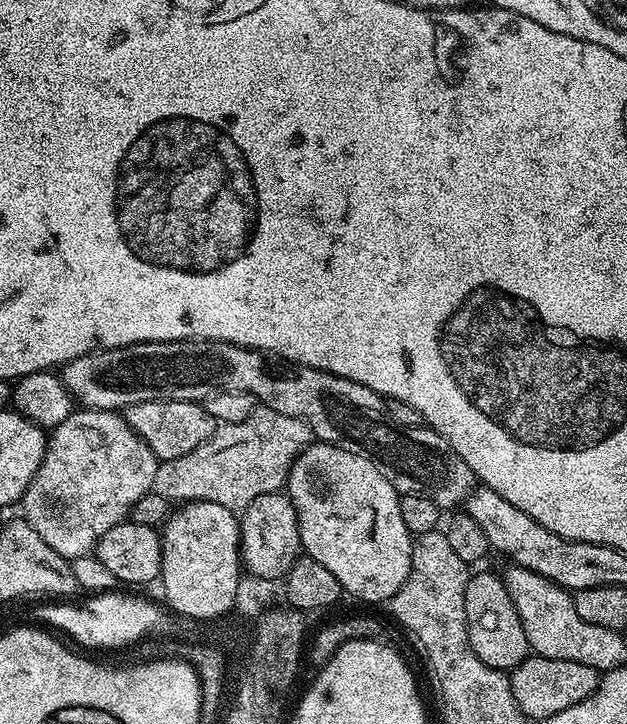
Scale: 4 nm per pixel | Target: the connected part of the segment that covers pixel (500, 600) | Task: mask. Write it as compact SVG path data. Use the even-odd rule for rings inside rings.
M480 572L477 576L476 573L469 575L466 586L466 630L474 654L478 654L478 658L482 658L482 662L486 662L486 666L497 668L500 672L507 673L518 667L530 655L526 630L522 626L522 618L518 618L518 610L506 590L503 579L497 573L496 576L492 572Z

